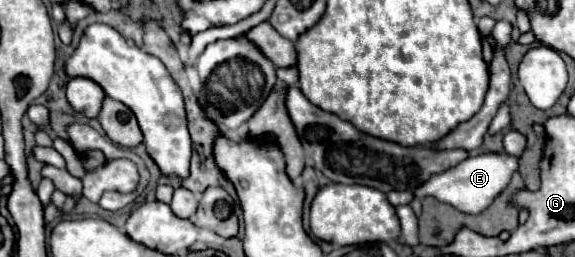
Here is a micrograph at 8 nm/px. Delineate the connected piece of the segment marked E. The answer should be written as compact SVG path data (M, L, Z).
M484 153L476 157L464 159L456 169L448 169L448 173L440 173L440 177L432 177L432 181L426 181L416 189L416 197L436 197L442 203L448 203L462 213L476 215L482 213L500 193L502 189L510 183L512 173L518 169L518 159L510 157L506 153Z

